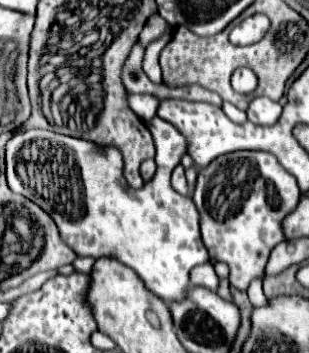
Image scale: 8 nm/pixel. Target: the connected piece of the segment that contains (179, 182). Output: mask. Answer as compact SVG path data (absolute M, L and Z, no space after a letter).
M176 165L176 169L172 171L172 187L180 193L180 195L188 195L188 185L186 185L186 177L184 177L184 167Z

